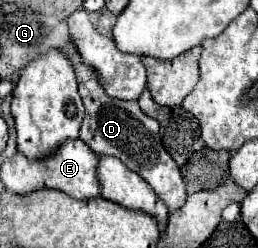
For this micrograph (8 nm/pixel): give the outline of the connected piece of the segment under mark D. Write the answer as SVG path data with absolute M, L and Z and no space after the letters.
M72 56L72 66L76 70L76 78L80 84L80 94L82 102L86 108L82 126L80 126L80 140L84 140L96 154L112 154L120 158L130 170L140 174L150 188L156 192L156 196L168 206L170 212L178 210L184 206L186 200L186 188L184 180L180 176L180 168L172 160L172 156L164 150L160 136L158 136L158 122L138 108L138 102L126 102L126 100L116 100L110 98L100 82L96 80L96 74L80 60L80 56Z

